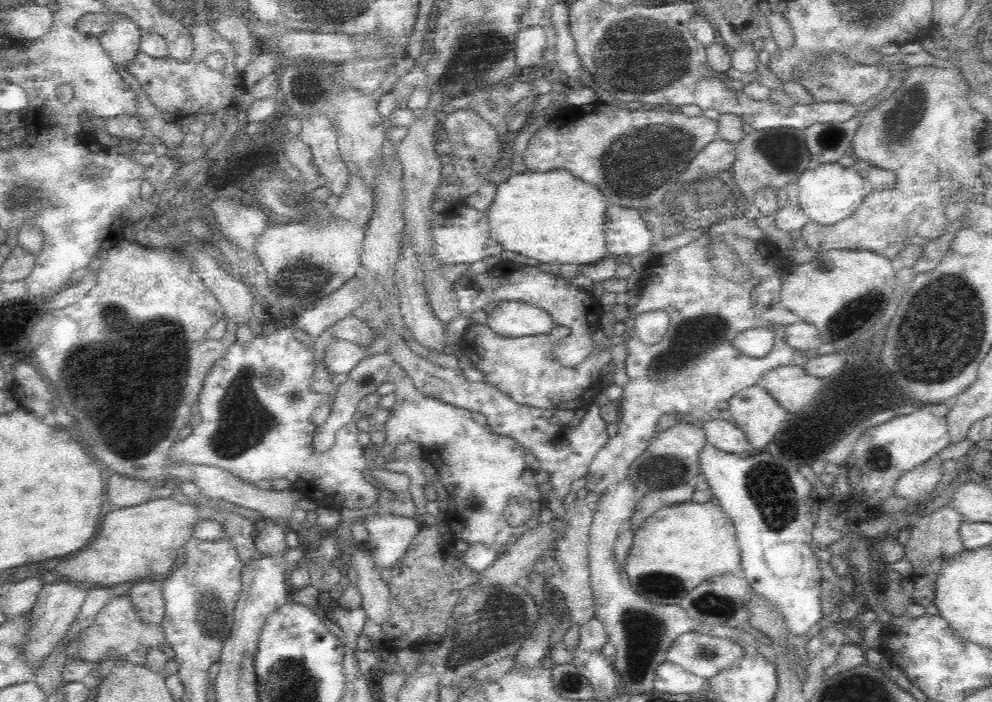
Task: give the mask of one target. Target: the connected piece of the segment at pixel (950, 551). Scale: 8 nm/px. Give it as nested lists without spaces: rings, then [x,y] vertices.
[[[948,505],[939,509],[932,508],[932,510],[922,507],[921,517],[918,523],[913,528],[910,528],[912,533],[905,546],[905,558],[910,560],[913,568],[908,577],[908,580],[913,582],[914,587],[911,596],[912,600],[926,609],[933,605],[935,598],[934,587],[941,568],[955,556],[960,556],[966,551],[966,548],[959,536],[963,519],[954,508]]]

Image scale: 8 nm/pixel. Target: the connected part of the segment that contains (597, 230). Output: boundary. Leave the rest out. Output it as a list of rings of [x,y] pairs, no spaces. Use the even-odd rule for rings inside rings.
[[[527,170],[521,173],[512,172],[506,181],[497,184],[494,200],[485,215],[489,222],[489,235],[502,245],[506,255],[516,252],[526,258],[534,258],[538,262],[572,264],[574,268],[578,268],[578,265],[594,264],[608,256],[604,236],[604,216],[609,204],[602,190],[578,180],[571,172]]]

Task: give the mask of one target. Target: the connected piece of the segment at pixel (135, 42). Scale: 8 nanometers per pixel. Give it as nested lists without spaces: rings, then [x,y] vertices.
[[[118,15],[98,38],[101,48],[112,61],[127,68],[140,52],[141,32],[128,16]]]

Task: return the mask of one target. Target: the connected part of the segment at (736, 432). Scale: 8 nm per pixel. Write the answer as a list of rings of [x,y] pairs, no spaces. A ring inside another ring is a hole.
[[[718,418],[710,422],[702,422],[701,425],[705,432],[705,442],[715,446],[718,450],[740,454],[750,448],[744,431],[740,430],[732,420],[726,422]]]

